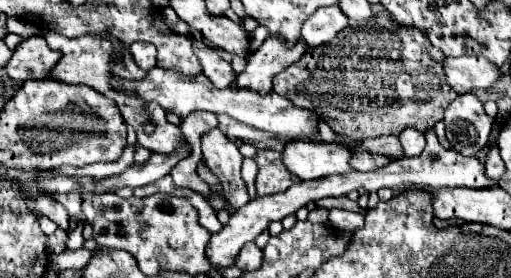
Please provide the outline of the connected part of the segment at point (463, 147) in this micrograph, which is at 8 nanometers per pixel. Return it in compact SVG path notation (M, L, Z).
M471 92L459 94L445 108L447 140L463 156L475 156L487 142L493 118L483 110L479 98Z

